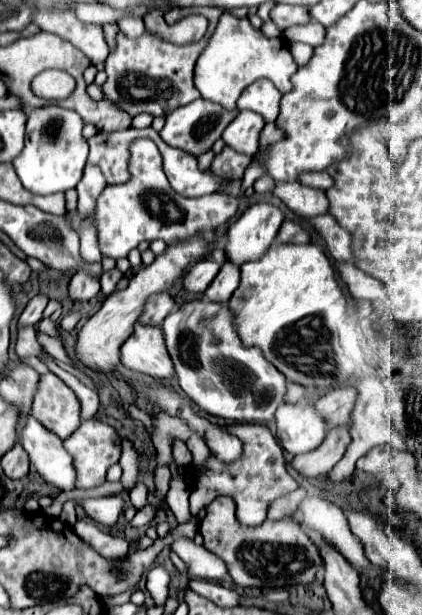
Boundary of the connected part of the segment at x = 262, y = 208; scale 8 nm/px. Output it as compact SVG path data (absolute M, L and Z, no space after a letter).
M256 203L248 207L226 233L228 259L236 261L236 265L260 259L272 245L282 221L282 211L272 203Z

